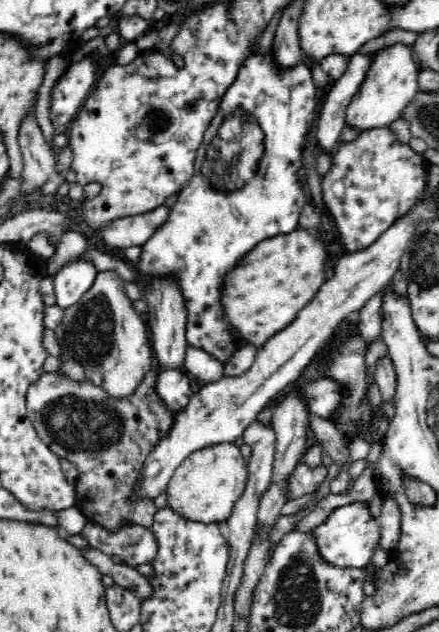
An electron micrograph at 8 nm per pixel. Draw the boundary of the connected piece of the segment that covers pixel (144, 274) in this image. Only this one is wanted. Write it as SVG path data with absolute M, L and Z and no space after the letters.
M253 51L244 61L244 64L240 66L238 75L234 80L234 83L226 90L220 105L218 105L218 113L211 122L211 125L204 133L204 139L196 151L197 159L194 162L194 175L192 179L187 183L185 188L182 188L179 192L178 201L170 208L170 215L155 232L150 236L150 239L144 245L140 245L140 256L136 260L135 269L136 274L145 282L150 283L154 280L174 280L182 298L184 298L184 306L186 306L186 341L188 345L202 349L212 356L216 357L218 361L224 364L234 355L236 348L236 340L234 340L234 331L228 321L225 309L223 309L222 303L222 279L224 275L236 267L236 263L239 263L252 251L258 243L265 239L272 238L278 234L285 234L291 232L298 227L299 217L301 216L301 209L304 207L304 202L309 199L309 194L306 190L302 190L302 186L298 182L298 175L296 171L302 166L302 149L304 149L304 141L306 141L306 133L314 127L318 117L319 106L321 104L322 94L319 92L310 69L307 66L298 64L297 66L288 68L283 72L278 72L274 68L273 55L271 53L257 53Z

